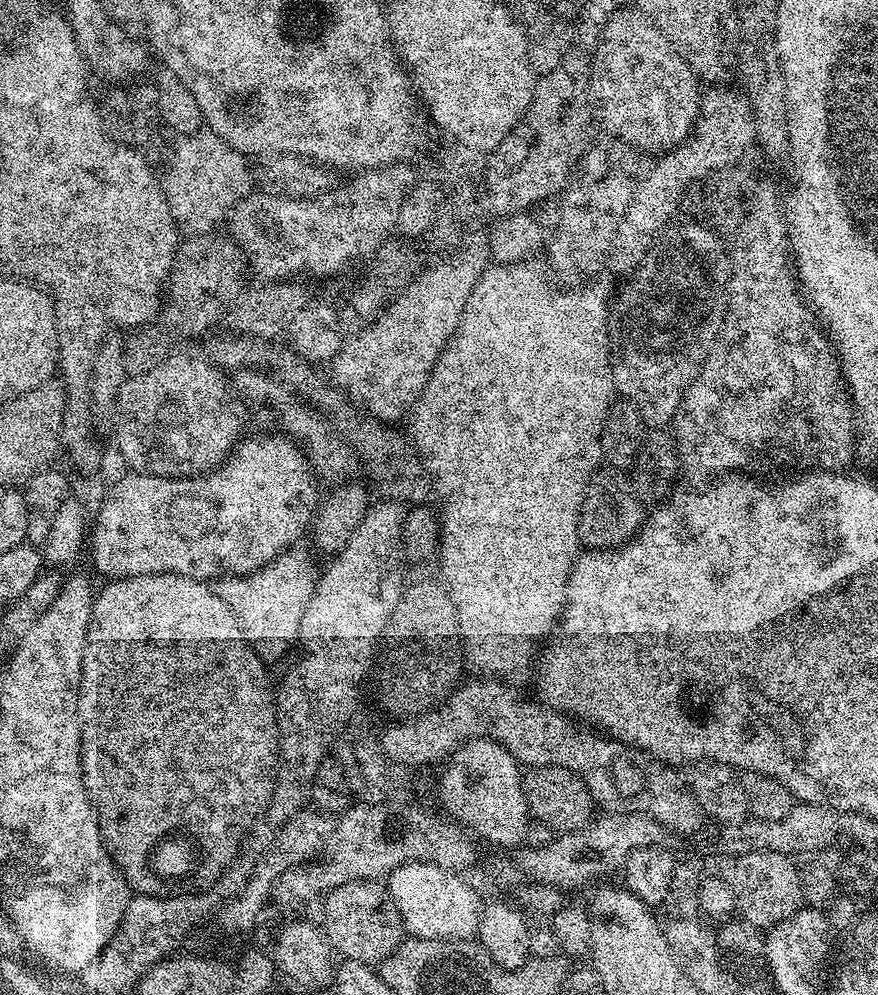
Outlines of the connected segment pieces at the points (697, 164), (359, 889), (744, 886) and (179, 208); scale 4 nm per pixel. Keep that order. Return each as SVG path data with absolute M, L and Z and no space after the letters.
M712 86L712 88L703 93L700 98L700 116L696 119L694 134L689 136L684 143L672 149L671 152L663 153L660 160L652 169L645 171L641 175L636 189L634 198L630 198L630 207L627 208L626 214L622 217L622 223L618 225L618 231L614 233L614 242L612 248L622 248L622 254L632 258L642 254L644 248L651 250L653 244L660 239L662 233L673 223L672 215L680 208L680 199L684 196L684 191L688 187L699 185L701 180L705 180L714 170L730 168L741 163L740 160L748 152L748 147L753 147L756 131L754 130L754 114L748 105L748 98L743 91L728 86Z
M355 880L338 886L323 897L324 924L322 931L328 943L345 960L379 965L406 939L402 914L383 883L374 880Z
M751 852L735 857L736 869L730 875L730 883L736 889L736 906L739 915L748 924L761 930L769 930L783 919L790 918L802 907L800 895L801 869L791 856L777 852Z
M209 128L181 137L176 143L160 172L160 186L183 235L209 234L253 191L253 171L243 153L234 150Z

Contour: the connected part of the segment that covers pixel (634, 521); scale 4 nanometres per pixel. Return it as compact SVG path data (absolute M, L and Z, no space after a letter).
M601 466L590 478L582 498L582 510L578 514L578 538L585 549L589 548L616 548L636 535L636 531L644 525L646 515L645 505L636 495L636 488L632 484L631 475L622 468Z

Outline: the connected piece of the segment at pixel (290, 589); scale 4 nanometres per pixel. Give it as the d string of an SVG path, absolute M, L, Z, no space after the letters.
M293 546L286 549L278 558L274 558L266 566L262 566L256 572L246 576L222 576L219 580L211 581L212 591L234 610L234 618L238 618L238 626L242 626L242 634L246 642L265 662L280 660L300 639L300 627L302 626L302 614L306 614L306 606L310 606L310 598L316 589L318 568L312 565L312 556L301 546Z

